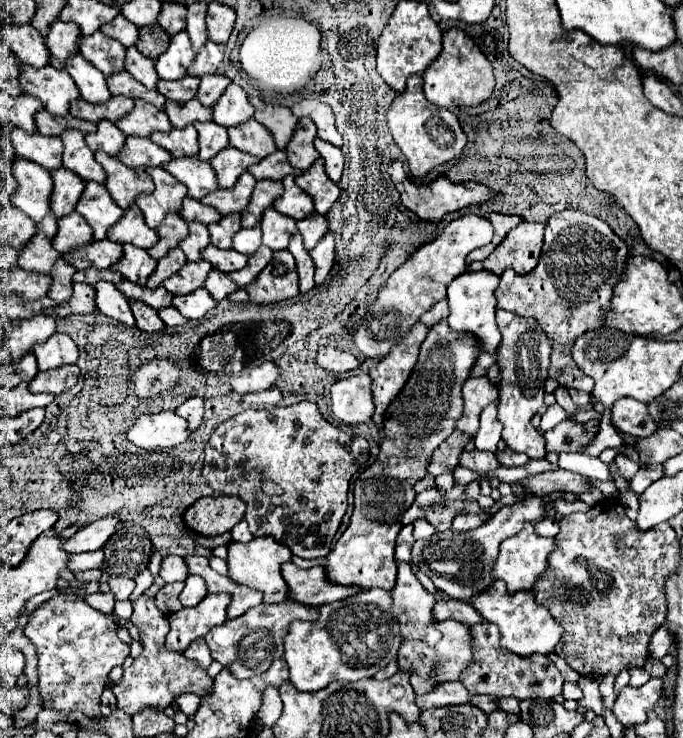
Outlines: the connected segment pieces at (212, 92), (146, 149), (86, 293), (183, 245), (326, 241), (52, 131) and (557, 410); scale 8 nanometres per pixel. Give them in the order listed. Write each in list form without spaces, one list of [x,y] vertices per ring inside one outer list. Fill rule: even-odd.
[[[206,75],[202,77],[202,83],[198,87],[198,93],[196,93],[196,99],[206,105],[206,107],[212,107],[220,95],[224,93],[224,89],[230,85],[230,79],[224,77],[224,75]]]
[[[128,137],[124,151],[120,151],[118,157],[128,167],[142,167],[142,169],[150,165],[162,165],[172,159],[172,155],[168,155],[168,151],[164,151],[160,145],[140,137]]]
[[[74,283],[74,291],[72,291],[72,299],[70,303],[62,303],[56,305],[52,309],[46,309],[44,313],[54,315],[54,317],[66,317],[66,315],[88,315],[96,311],[96,303],[94,303],[94,287],[86,285],[86,283]]]
[[[188,223],[188,237],[180,241],[180,249],[184,251],[188,261],[198,261],[200,251],[210,245],[210,233],[202,223]]]
[[[330,231],[324,235],[324,239],[320,239],[320,243],[316,243],[316,247],[310,251],[310,257],[316,265],[316,285],[322,285],[334,263],[334,237]]]
[[[40,109],[36,113],[36,127],[38,127],[38,133],[42,133],[42,135],[62,135],[66,129],[78,129],[82,133],[96,131],[94,123],[88,123],[84,119],[76,119],[72,115],[58,117],[58,115],[48,113],[46,109]]]
[[[552,405],[548,407],[548,411],[542,415],[542,423],[540,423],[540,431],[546,432],[546,429],[550,431],[552,427],[556,427],[560,421],[564,421],[568,417],[568,413],[560,407],[560,405]]]

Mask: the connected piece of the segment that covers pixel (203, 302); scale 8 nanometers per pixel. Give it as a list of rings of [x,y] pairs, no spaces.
[[[204,287],[192,291],[192,295],[174,295],[172,307],[176,307],[186,319],[202,319],[210,309],[216,307],[216,301],[204,291]]]

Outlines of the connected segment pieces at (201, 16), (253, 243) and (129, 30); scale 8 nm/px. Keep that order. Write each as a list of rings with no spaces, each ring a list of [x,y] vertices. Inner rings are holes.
[[[196,1],[196,3],[188,5],[186,31],[190,35],[190,41],[192,41],[192,47],[194,47],[196,53],[208,41],[208,35],[206,35],[206,7],[208,7],[208,3],[204,3],[204,1]]]
[[[250,227],[250,229],[240,229],[234,239],[232,239],[232,249],[244,255],[252,255],[260,245],[262,245],[262,231],[260,227]]]
[[[122,15],[112,19],[112,23],[104,23],[104,27],[100,27],[100,31],[112,39],[118,39],[124,47],[132,47],[138,39],[138,27],[134,23],[130,23],[128,19],[124,19]]]

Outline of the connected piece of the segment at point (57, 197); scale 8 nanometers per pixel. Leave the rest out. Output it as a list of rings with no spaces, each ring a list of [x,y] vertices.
[[[60,167],[58,171],[50,171],[50,175],[54,181],[50,195],[50,209],[56,217],[64,217],[74,211],[76,201],[84,191],[84,181],[66,167]]]

